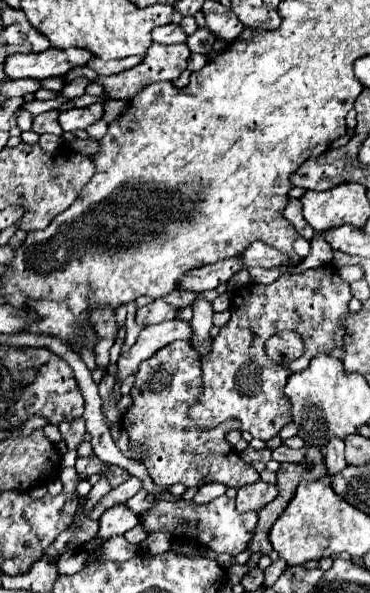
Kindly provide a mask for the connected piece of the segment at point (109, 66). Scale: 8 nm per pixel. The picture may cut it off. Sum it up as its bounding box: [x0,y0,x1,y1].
[87,56,143,76]

